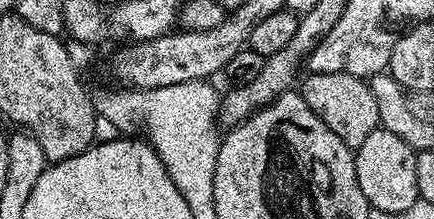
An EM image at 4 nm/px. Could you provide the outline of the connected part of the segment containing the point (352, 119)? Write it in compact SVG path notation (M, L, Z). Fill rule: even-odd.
M347 72L306 73L300 79L299 92L303 100L307 100L307 108L311 108L311 112L315 112L315 116L319 116L319 120L323 120L323 124L327 124L327 128L331 128L351 151L356 152L363 140L379 129L379 107L364 78L356 78Z

